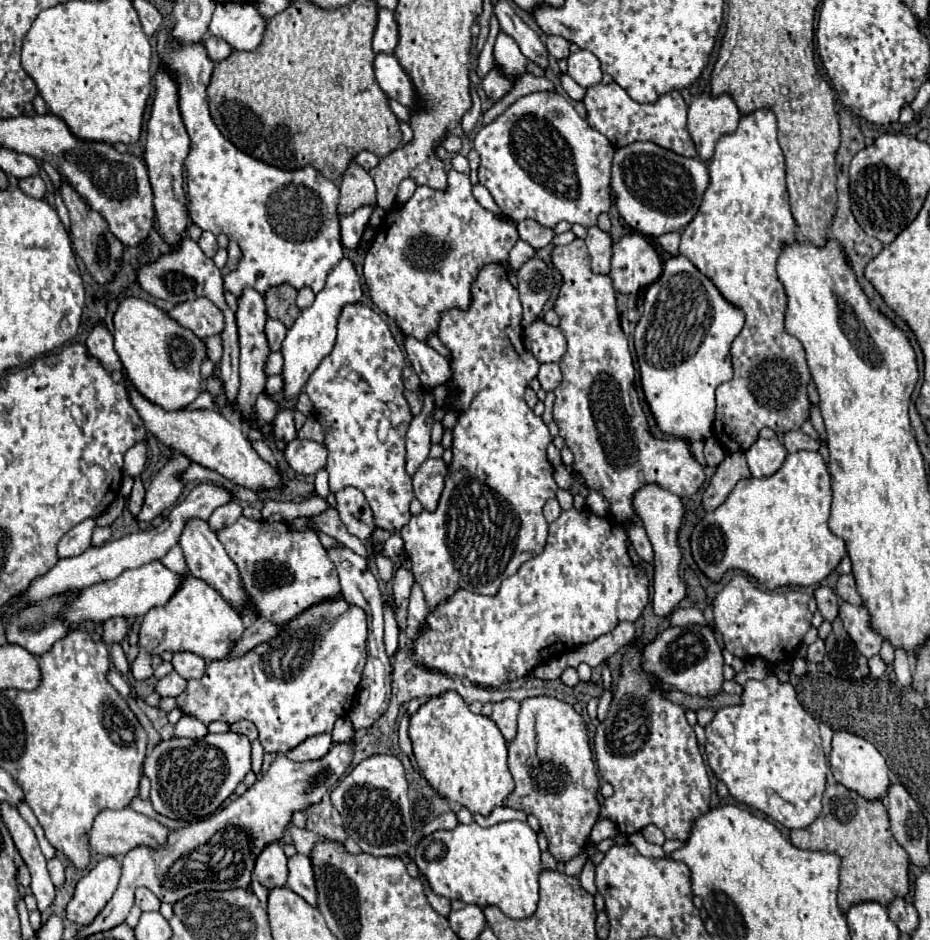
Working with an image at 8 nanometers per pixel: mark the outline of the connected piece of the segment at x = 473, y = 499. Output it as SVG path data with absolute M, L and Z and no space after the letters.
M488 263L480 269L472 283L472 303L468 309L448 309L440 313L438 337L450 351L450 381L430 389L434 405L446 411L456 411L458 419L452 429L452 463L444 479L444 491L434 513L422 511L412 515L410 523L400 531L404 551L412 561L414 579L420 583L428 607L452 597L456 589L494 595L500 583L514 575L522 563L544 551L548 523L542 507L548 497L554 497L558 485L552 479L552 465L546 457L546 447L552 441L548 427L524 401L528 383L536 377L540 363L524 347L522 341L522 305L518 291L508 281L502 263Z

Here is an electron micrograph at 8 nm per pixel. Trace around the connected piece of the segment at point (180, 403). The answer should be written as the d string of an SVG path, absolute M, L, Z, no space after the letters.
M124 299L114 315L114 349L124 365L128 381L150 403L166 411L178 411L202 391L200 363L206 357L204 343L192 331L172 323L168 315L142 299Z

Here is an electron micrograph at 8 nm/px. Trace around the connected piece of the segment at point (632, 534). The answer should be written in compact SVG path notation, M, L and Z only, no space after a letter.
M638 521L630 525L630 529L628 529L628 537L630 537L632 547L634 547L634 551L638 553L638 557L640 557L642 561L646 561L646 563L650 563L650 565L652 565L652 563L654 563L652 543L650 543L650 539L648 539L646 531L642 529L642 525L640 525Z

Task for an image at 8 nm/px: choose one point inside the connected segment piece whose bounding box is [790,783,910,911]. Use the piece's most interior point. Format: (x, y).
(874, 867)

